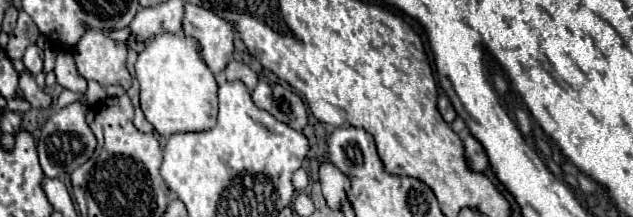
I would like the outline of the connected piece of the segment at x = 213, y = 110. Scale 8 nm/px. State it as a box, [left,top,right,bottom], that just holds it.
[136,32,218,134]

